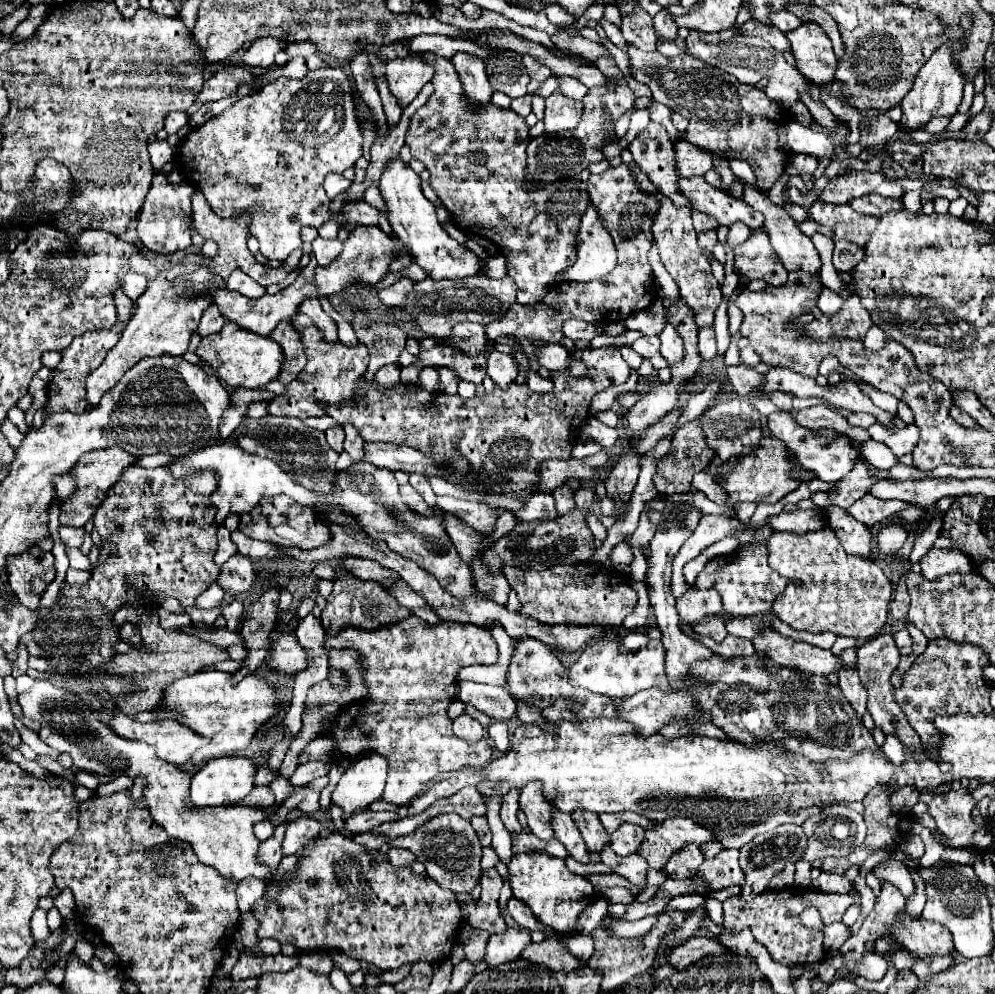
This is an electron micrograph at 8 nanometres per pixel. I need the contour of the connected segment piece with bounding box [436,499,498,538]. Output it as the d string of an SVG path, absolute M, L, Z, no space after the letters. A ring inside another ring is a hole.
M438 499L436 507L438 511L444 511L448 515L462 519L464 523L474 527L480 535L486 534L484 535L486 538L491 536L496 519L498 519L498 511L484 503L470 503L470 501L460 501L460 499Z

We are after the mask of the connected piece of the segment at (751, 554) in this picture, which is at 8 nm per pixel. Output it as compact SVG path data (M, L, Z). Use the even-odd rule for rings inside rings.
M754 541L752 545L748 545L746 549L738 547L736 551L716 557L712 559L696 577L696 587L698 589L716 589L722 597L724 603L724 613L734 615L734 617L750 617L762 611L768 611L772 607L772 603L782 595L782 591L786 589L790 581L786 581L786 577L778 575L778 571L774 571L768 565L768 549L766 549L766 541L758 543Z

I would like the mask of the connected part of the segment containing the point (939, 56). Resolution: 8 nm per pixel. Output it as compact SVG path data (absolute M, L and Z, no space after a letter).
M950 39L948 43L944 43L942 47L938 47L934 51L934 55L928 59L928 63L918 71L912 89L908 91L906 99L902 99L902 121L900 125L910 131L910 129L918 129L920 125L928 123L932 117L936 115L946 115L952 117L962 101L962 89L964 89L964 75L960 71L960 63L956 59L956 55L964 49L962 39Z

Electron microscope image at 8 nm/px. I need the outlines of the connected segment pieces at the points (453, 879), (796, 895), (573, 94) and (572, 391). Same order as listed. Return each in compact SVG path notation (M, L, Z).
M456 813L436 815L434 819L418 827L414 833L398 837L390 843L394 847L412 851L416 855L416 861L420 861L426 867L426 875L434 879L442 889L448 889L452 893L472 893L474 887L478 887L478 879L482 875L480 867L482 845L472 823L462 819L460 815Z
M784 887L784 889L772 889L764 891L762 895L754 897L750 903L738 903L738 899L730 897L724 901L724 927L732 933L740 933L744 927L748 927L754 935L754 939L764 945L770 953L770 957L786 967L794 965L810 965L826 959L826 951L822 947L822 931L808 929L800 923L800 913L806 907L816 907L820 911L822 923L834 923L840 921L842 916L852 904L850 895L838 895L838 893L818 893L814 889L802 889L802 887Z
M558 77L560 79L560 91L564 93L564 95L568 95L570 99L582 99L586 95L586 87L580 83L580 81L576 81L576 79L572 79L572 77Z
M592 349L592 351L576 351L570 353L570 359L586 363L590 369L590 375L586 377L574 377L568 371L550 371L550 379L554 383L554 389L550 393L534 393L526 383L512 383L506 391L498 391L498 387L492 393L484 393L482 397L472 399L460 399L458 395L444 395L436 393L426 399L412 399L412 391L406 391L406 385L396 385L392 389L384 389L378 383L372 383L366 397L354 405L354 399L348 399L346 403L336 403L326 407L326 413L332 415L338 423L352 421L352 425L358 429L362 439L366 443L396 443L396 445L408 445L414 447L426 455L432 455L438 463L448 461L454 455L468 457L474 471L482 471L484 475L490 475L498 479L504 487L498 487L498 491L512 493L522 491L526 493L528 485L536 481L536 469L544 459L570 459L570 449L576 441L572 435L558 435L560 431L570 433L570 429L580 427L580 423L588 417L590 401L592 397L602 391L604 387L624 383L630 375L630 367L622 359L620 351L616 349Z

